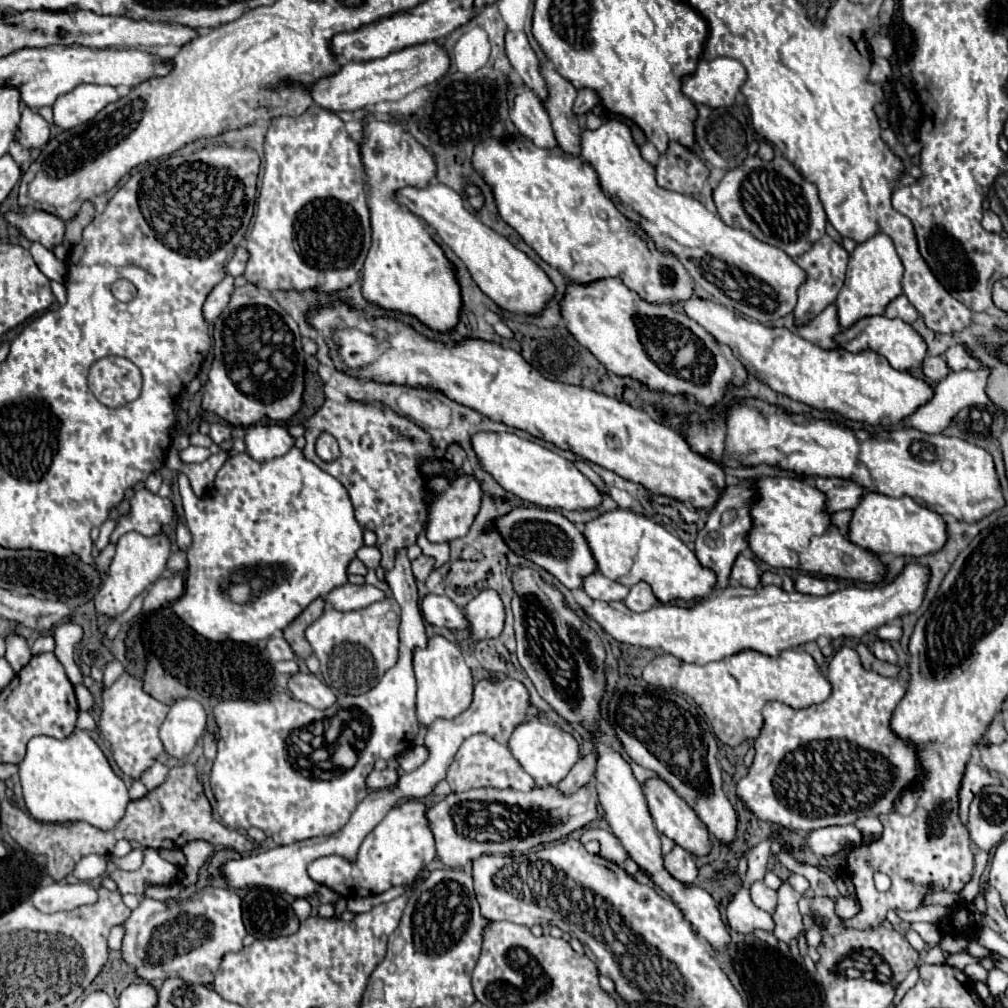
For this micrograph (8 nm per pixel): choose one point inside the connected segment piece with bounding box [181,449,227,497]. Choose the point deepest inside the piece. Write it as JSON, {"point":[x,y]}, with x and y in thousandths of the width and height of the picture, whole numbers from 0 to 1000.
{"point":[199,471]}

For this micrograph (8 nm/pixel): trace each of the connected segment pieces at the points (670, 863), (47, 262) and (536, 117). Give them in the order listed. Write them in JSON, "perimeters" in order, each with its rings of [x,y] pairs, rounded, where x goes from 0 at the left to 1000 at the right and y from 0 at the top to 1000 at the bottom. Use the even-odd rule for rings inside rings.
{"perimeters":[[[[670,838],[662,848],[660,848],[660,858],[662,864],[668,870],[674,870],[674,874],[682,874],[688,876],[691,872],[691,858],[686,850],[686,846],[682,846],[678,840]]],[[[33,241],[29,249],[31,249],[31,253],[33,253],[33,257],[35,257],[37,265],[39,265],[39,269],[41,269],[47,277],[59,279],[59,281],[64,279],[64,275],[66,275],[66,263],[64,263],[63,259],[59,259],[49,247],[45,247],[45,245],[39,243],[39,241]]],[[[507,82],[505,90],[511,92],[505,116],[513,130],[523,132],[523,136],[527,136],[527,140],[531,140],[531,144],[539,148],[547,148],[547,144],[553,144],[551,132],[547,128],[547,118],[543,116],[537,98],[521,84]]]]}

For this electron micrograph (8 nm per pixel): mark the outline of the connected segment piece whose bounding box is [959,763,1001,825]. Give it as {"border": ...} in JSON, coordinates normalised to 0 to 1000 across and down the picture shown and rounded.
{"border":[[[959,757],[957,759],[957,767],[953,773],[953,781],[951,781],[951,814],[955,818],[959,818],[959,803],[961,797],[965,795],[965,791],[977,781],[977,779],[989,779],[993,777],[989,771],[983,771],[983,767],[979,763],[975,763],[969,757]]]}

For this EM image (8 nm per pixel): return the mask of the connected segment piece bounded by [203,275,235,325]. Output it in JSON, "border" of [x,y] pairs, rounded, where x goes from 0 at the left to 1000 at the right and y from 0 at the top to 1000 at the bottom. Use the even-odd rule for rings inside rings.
{"border":[[[223,273],[223,277],[211,285],[211,289],[205,293],[203,303],[201,303],[201,314],[207,322],[213,320],[213,316],[217,314],[217,311],[225,305],[225,299],[229,297],[231,291],[231,275]]]}

